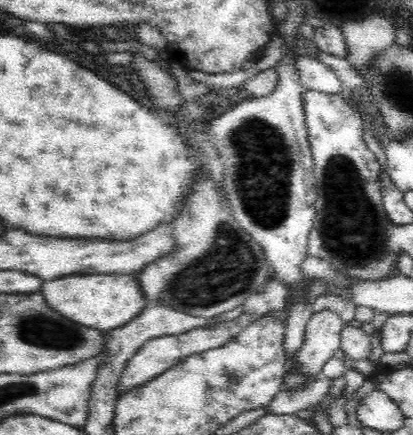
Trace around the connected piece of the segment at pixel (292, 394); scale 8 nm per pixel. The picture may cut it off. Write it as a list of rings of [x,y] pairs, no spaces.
[[[325,377],[314,380],[306,388],[288,390],[283,388],[267,406],[267,412],[272,414],[294,414],[298,410],[308,409],[318,405],[325,394],[328,394],[332,379]]]

